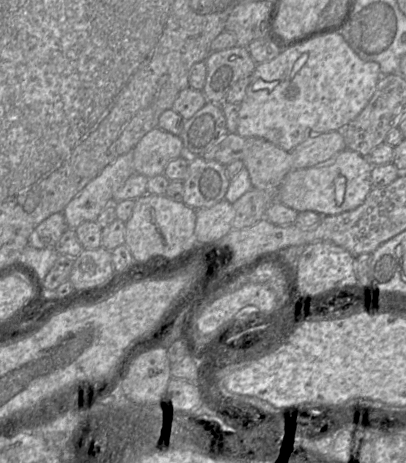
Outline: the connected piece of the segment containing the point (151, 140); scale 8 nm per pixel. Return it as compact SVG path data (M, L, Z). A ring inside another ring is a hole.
M154 128L133 149L134 172L147 178L164 174L167 165L181 156L183 147L180 136Z

